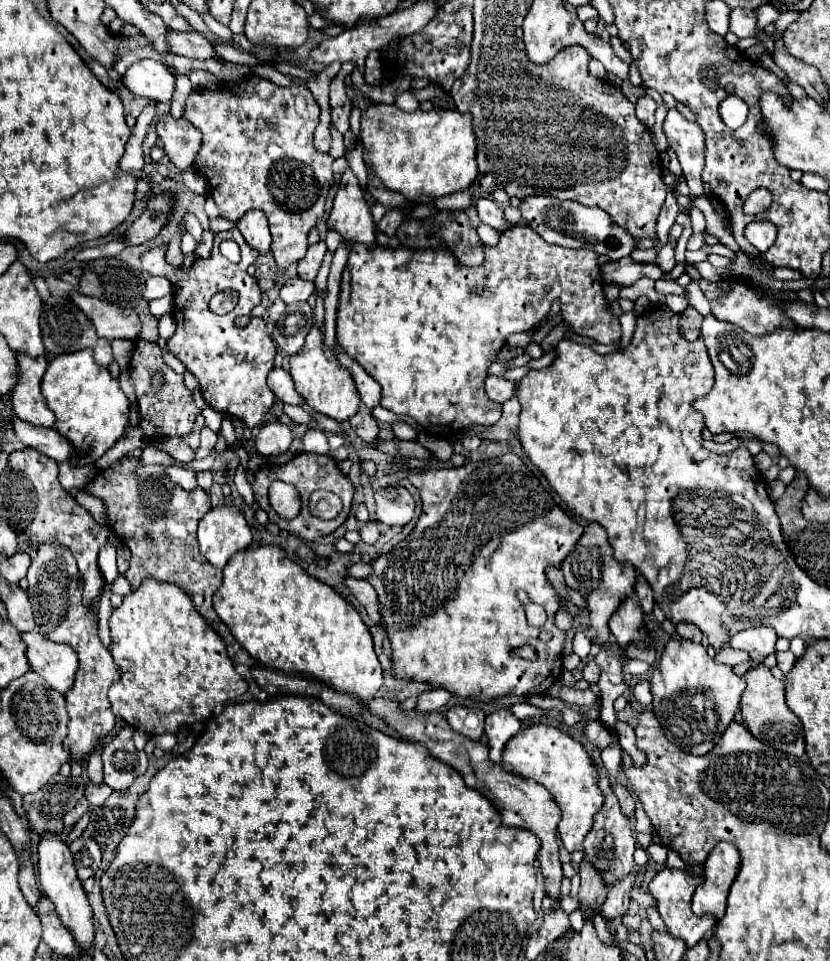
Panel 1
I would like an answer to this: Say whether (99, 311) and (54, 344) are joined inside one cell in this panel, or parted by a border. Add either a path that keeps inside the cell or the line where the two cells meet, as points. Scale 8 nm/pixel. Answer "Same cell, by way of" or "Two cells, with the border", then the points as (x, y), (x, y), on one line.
Two cells, with the border (69, 297), (75, 303), (75, 306), (78, 306), (79, 310), (82, 310), (83, 314), (86, 314), (87, 318), (93, 323), (99, 338), (111, 341)

